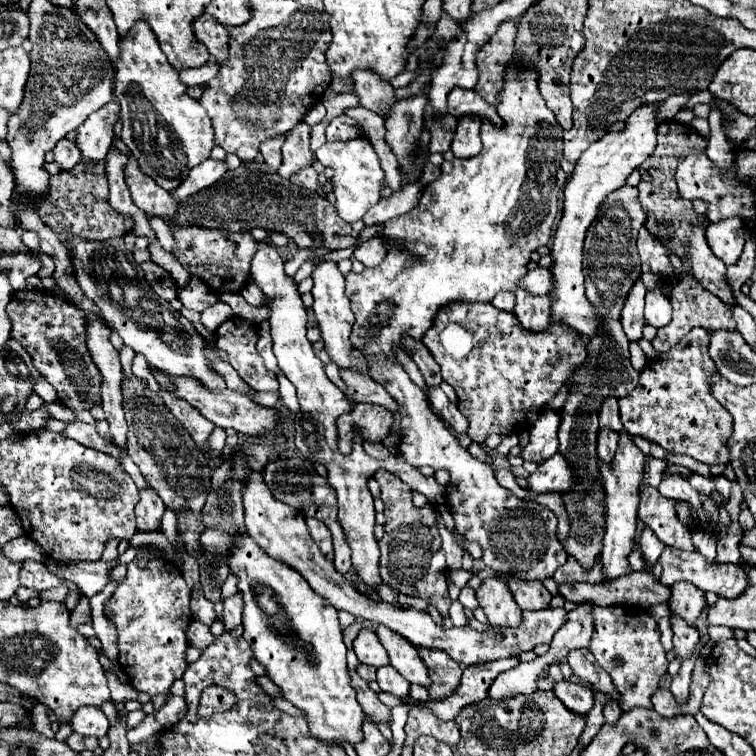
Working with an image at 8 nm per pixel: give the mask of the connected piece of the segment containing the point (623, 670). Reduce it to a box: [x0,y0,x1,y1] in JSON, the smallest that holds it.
[590,606,668,712]

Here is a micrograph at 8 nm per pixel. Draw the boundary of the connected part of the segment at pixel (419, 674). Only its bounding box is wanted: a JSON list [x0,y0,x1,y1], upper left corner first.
[376,626,432,688]

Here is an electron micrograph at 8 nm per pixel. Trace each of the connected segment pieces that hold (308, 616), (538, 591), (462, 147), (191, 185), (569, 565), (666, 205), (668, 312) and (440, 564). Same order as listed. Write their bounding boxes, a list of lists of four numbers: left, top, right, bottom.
[[228,536,364,744],[512,582,552,610],[452,116,480,158],[170,160,226,202],[552,556,604,584],[638,132,736,304],[644,290,672,328],[374,470,448,618]]

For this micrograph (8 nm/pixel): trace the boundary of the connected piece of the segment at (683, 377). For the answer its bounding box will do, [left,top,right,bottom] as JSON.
[618,328,732,464]

